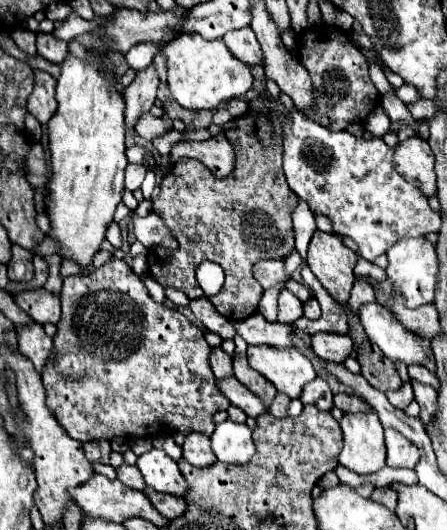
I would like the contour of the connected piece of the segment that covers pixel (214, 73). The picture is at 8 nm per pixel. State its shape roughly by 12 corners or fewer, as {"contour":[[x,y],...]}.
{"contour":[[220,40],[164,46],[168,86],[188,110],[216,110],[252,88]]}

